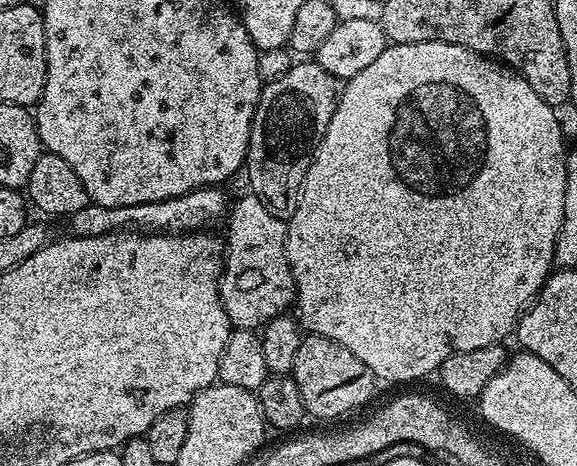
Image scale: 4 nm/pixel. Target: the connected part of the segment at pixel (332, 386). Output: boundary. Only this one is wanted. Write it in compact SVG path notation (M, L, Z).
M306 335L299 346L299 354L295 354L291 375L299 386L299 394L303 394L306 413L321 420L345 416L363 407L373 396L375 378L371 370L367 370L367 366L363 366L363 362L359 362L359 358L355 358L347 346L339 346L339 342L331 338Z

